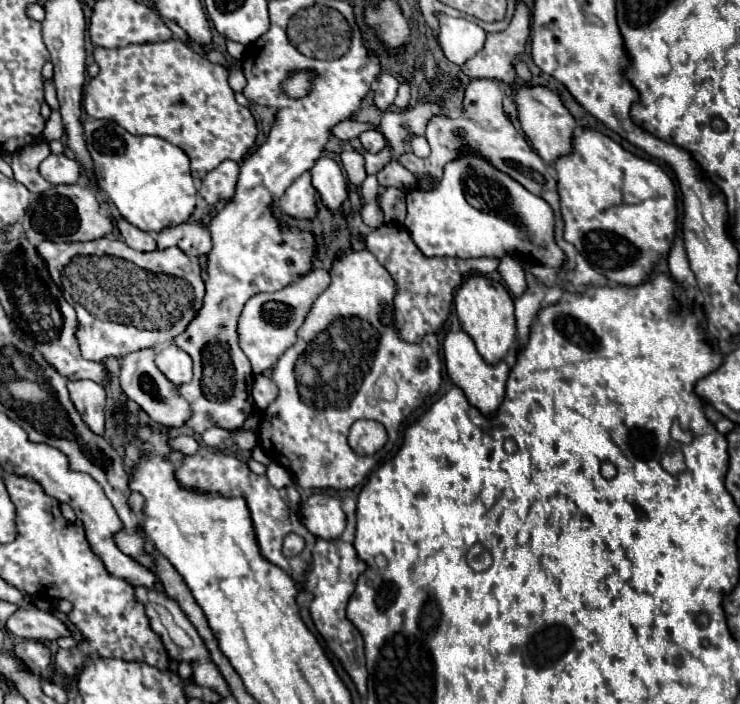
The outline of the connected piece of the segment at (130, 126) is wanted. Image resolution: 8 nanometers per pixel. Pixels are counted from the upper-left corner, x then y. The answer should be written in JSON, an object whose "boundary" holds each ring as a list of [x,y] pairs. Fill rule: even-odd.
{"boundary":[[[171,38],[167,42],[153,44],[131,44],[115,50],[95,50],[95,62],[99,64],[99,76],[91,78],[85,86],[83,108],[91,118],[113,120],[127,132],[143,136],[159,136],[177,148],[181,148],[191,160],[191,176],[199,180],[219,166],[223,160],[242,161],[257,140],[257,124],[249,108],[235,102],[235,94],[227,82],[229,70],[225,66],[213,64],[185,42]]]}

